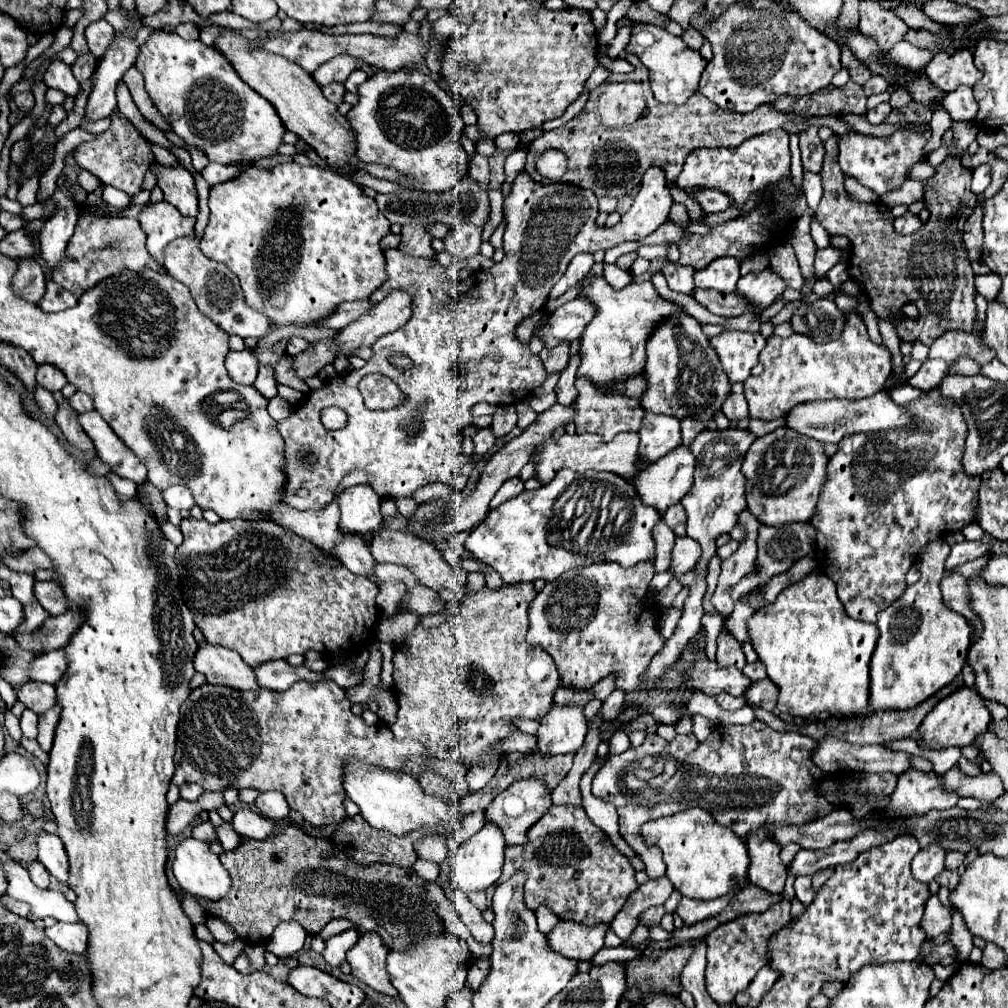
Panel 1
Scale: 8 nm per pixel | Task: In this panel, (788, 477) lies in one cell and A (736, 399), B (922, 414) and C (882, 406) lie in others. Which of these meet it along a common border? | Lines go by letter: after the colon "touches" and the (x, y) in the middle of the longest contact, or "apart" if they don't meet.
A: apart
B: touches (820, 490)
C: touches (804, 435)

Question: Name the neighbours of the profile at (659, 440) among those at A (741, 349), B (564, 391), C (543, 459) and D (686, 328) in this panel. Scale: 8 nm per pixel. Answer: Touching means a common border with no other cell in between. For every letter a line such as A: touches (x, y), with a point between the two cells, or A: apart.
A: apart
B: apart
C: touches (638, 446)
D: touches (663, 414)

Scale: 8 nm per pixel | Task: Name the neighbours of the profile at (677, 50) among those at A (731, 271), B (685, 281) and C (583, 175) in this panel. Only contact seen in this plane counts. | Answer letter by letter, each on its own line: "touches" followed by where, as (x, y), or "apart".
A: apart
B: apart
C: touches (668, 102)

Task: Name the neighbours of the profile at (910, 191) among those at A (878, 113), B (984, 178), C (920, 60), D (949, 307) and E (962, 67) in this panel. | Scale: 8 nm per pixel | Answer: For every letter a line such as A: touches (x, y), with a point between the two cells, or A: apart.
A: apart
B: apart
C: apart
D: touches (923, 190)
E: apart

